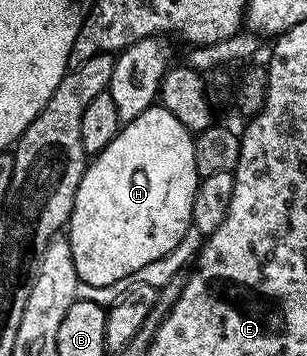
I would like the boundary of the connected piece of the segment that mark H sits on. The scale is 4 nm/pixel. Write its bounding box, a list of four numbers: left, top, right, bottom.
[68,104,199,285]

